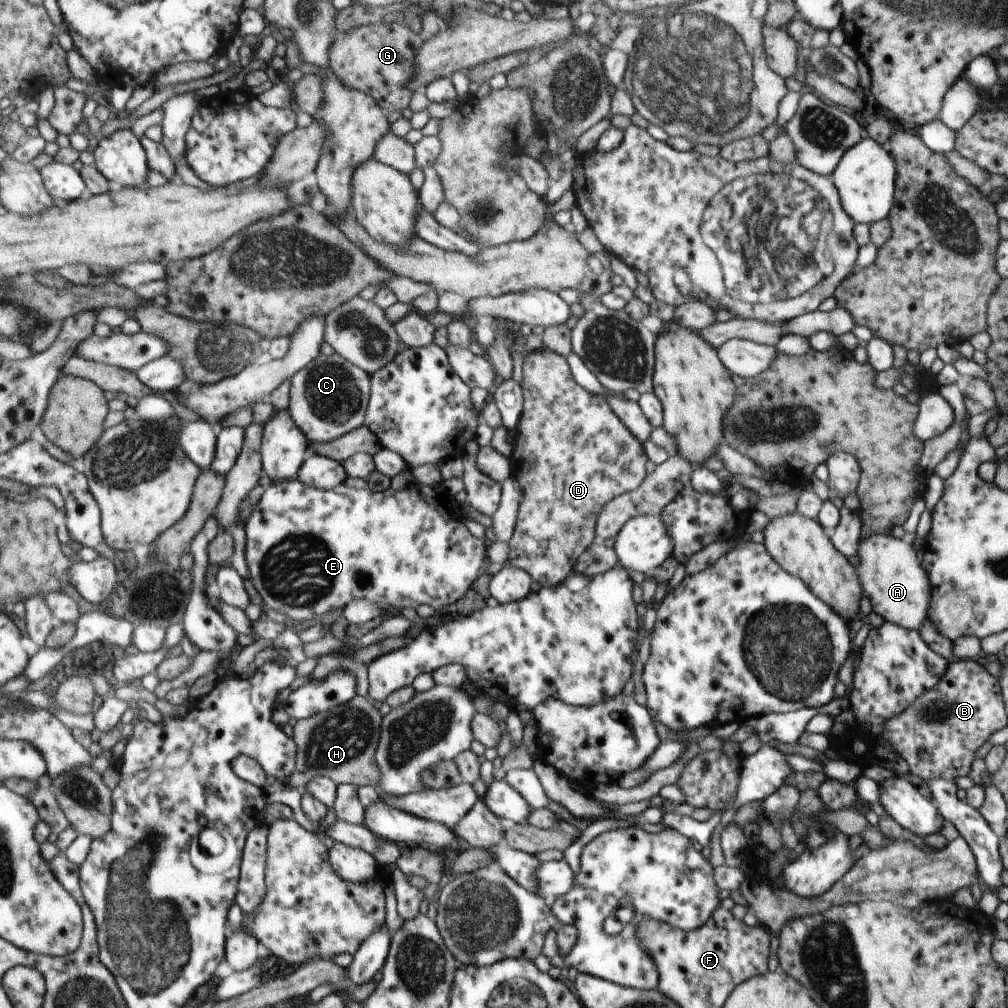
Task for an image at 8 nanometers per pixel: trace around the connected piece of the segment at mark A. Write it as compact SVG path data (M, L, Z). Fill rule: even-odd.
M871 534L861 537L857 542L857 580L861 583L862 592L868 599L871 610L881 616L884 621L901 625L903 628L917 631L927 619L927 606L929 606L929 580L925 570L921 568L920 555L913 550L909 540L901 542L901 539L891 538L887 534Z

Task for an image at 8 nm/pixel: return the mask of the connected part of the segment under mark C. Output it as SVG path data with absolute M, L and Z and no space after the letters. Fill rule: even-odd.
M339 353L320 354L311 365L291 378L289 412L309 442L325 444L340 439L364 423L371 376Z

